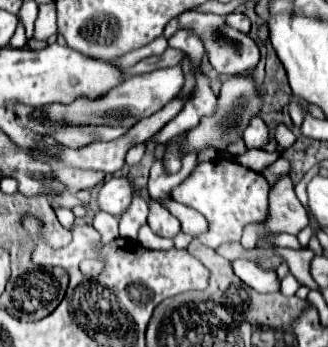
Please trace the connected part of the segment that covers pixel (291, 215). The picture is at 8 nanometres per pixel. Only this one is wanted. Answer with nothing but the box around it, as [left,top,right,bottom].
[241,177,309,249]

